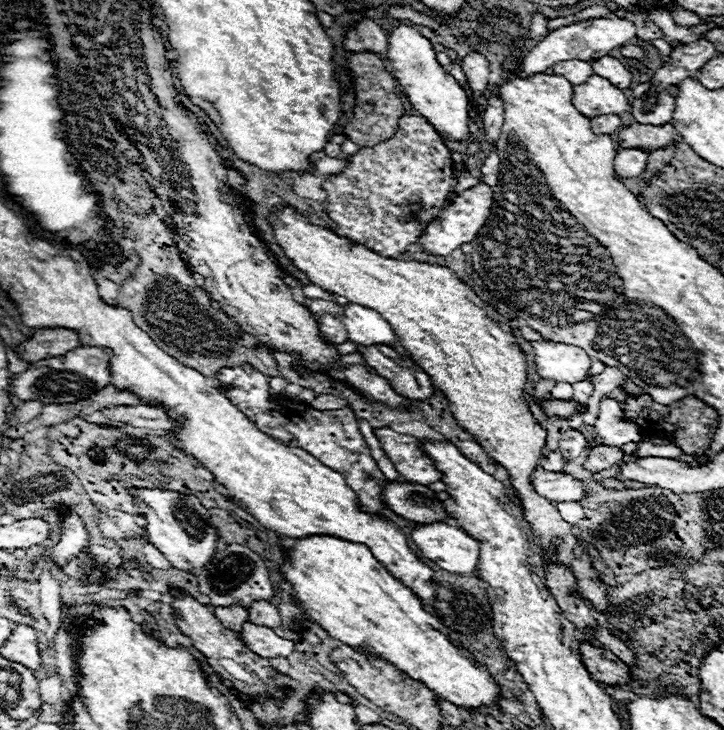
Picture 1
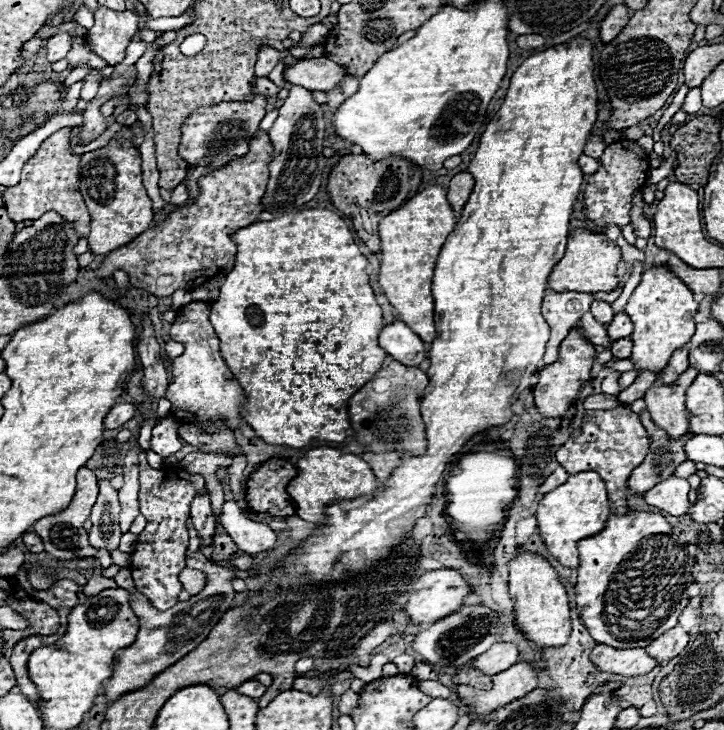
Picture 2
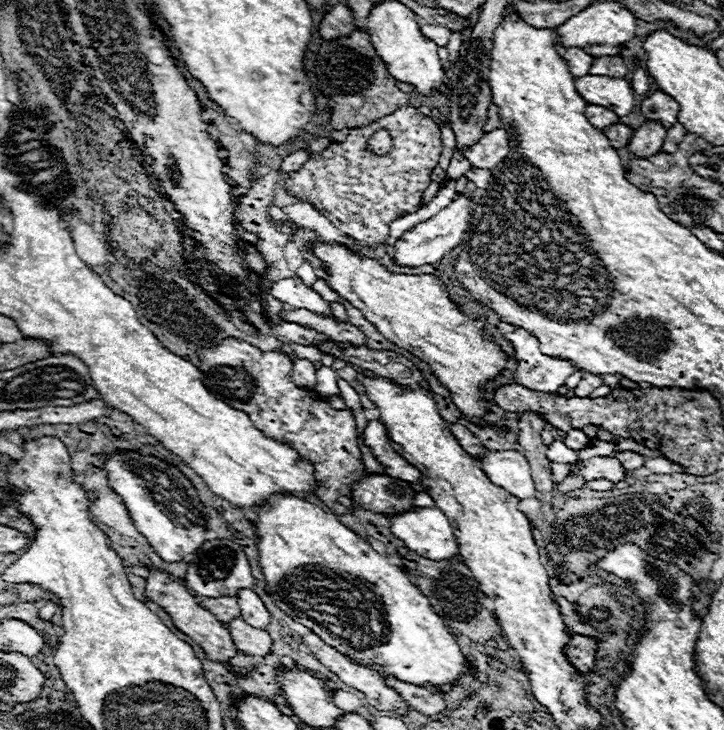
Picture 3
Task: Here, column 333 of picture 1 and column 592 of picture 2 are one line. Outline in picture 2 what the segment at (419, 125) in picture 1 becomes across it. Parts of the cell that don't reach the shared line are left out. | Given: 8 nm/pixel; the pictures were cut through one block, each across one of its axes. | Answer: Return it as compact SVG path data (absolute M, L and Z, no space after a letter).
M620 140L610 144L604 154L600 156L600 168L592 174L584 188L584 210L588 220L594 220L594 232L602 232L608 224L626 226L630 222L630 208L632 208L632 194L640 188L646 180L648 158L646 152L634 140Z

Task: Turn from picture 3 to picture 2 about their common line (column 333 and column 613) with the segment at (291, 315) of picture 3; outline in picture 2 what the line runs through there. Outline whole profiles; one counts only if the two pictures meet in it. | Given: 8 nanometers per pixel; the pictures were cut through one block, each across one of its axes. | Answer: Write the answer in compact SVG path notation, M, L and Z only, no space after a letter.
M618 312L614 316L614 320L608 324L608 336L612 340L620 340L624 336L630 336L632 334L632 328L634 328L634 324L632 324L630 316L626 312Z

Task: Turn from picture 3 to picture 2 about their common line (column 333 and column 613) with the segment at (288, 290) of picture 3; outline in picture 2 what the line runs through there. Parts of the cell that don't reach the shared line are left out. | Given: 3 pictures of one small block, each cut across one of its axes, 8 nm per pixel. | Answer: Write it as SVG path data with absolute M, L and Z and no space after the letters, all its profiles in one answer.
M594 300L592 306L590 306L590 312L592 312L594 318L600 320L602 324L608 324L608 322L612 320L612 316L614 316L612 306L610 306L608 302L604 302L604 300Z

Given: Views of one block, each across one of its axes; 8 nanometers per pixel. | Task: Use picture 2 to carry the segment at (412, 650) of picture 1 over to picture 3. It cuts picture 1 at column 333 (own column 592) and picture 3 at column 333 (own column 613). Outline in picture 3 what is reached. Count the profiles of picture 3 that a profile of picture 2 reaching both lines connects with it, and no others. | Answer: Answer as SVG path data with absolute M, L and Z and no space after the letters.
M274 494L272 502L258 512L256 532L260 566L278 608L292 620L308 626L326 644L344 652L356 664L386 672L398 680L416 686L454 686L466 666L454 636L446 630L442 618L434 612L428 598L406 578L406 574L378 554L368 542L340 524L334 514L324 512L316 504L288 494Z

